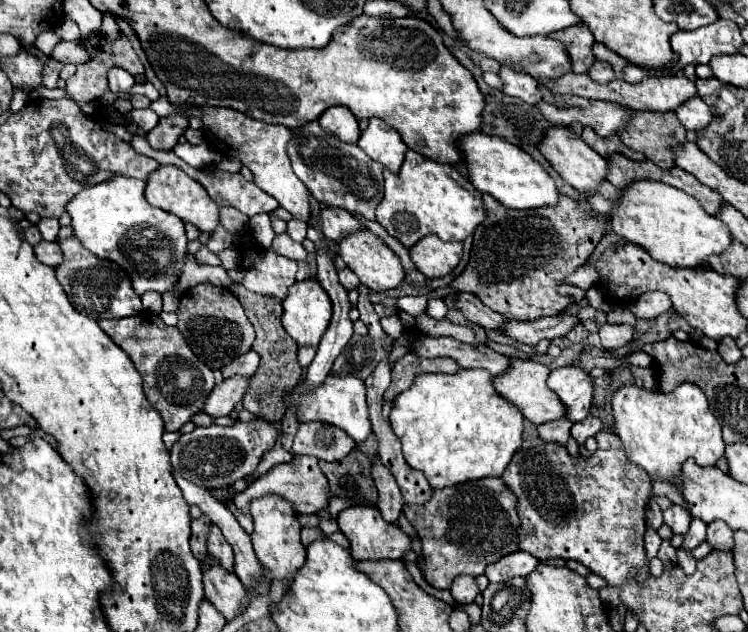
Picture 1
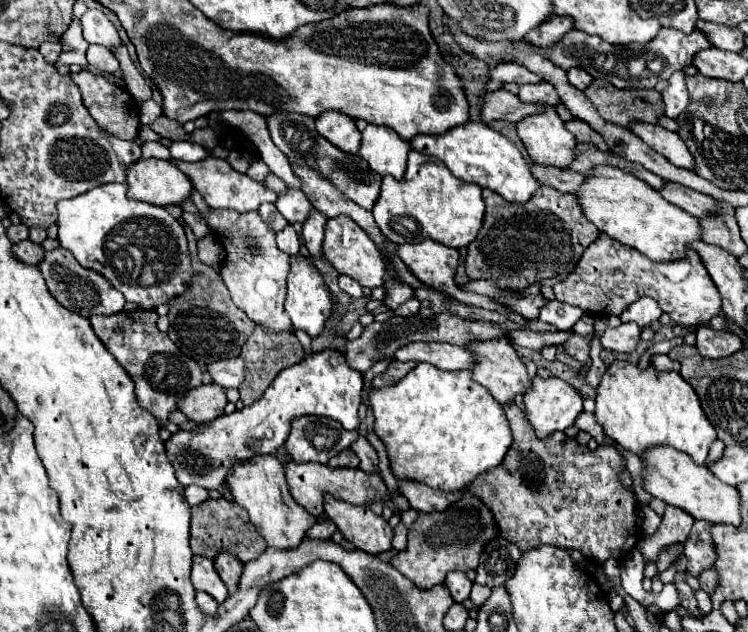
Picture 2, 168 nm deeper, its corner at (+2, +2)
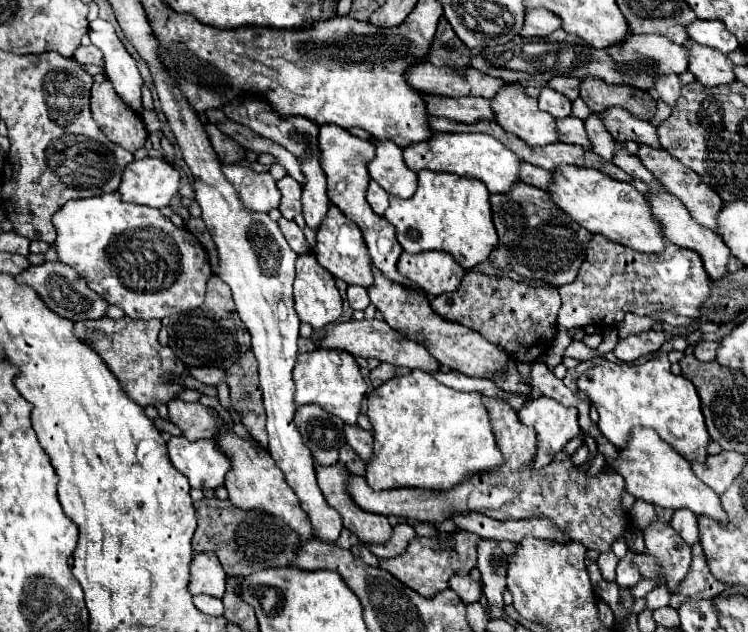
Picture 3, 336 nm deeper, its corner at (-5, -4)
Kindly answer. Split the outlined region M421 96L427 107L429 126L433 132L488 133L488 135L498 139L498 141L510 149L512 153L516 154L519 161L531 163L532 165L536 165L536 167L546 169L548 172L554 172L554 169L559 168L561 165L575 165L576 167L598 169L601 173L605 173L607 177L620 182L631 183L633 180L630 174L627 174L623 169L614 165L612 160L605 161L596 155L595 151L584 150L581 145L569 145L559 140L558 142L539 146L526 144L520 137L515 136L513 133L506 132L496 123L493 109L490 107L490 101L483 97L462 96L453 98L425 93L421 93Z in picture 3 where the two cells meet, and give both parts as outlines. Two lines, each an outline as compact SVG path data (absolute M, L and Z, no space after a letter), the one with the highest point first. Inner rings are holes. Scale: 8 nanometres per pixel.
M421 93L428 116L447 118L459 123L473 124L482 120L495 120L490 101L483 97L458 98Z
M429 116L429 126L430 130L433 132L480 132L480 133L488 133L488 135L498 139L502 145L506 146L506 148L510 149L512 153L516 154L518 160L525 163L531 163L532 165L536 165L536 167L541 167L542 169L546 169L548 172L554 172L554 169L559 168L561 165L575 165L576 167L583 168L593 168L598 169L601 173L605 173L607 177L618 180L620 182L628 182L631 183L633 180L630 177L630 174L627 174L623 169L620 169L618 166L614 165L613 161L605 161L601 159L600 156L596 155L595 151L592 150L584 150L581 145L569 145L566 143L562 143L558 140L558 142L543 144L539 146L530 146L526 144L525 141L522 141L520 137L515 136L513 133L506 132L495 120L482 120L478 121L478 123L467 124L467 123L459 123L457 121Z

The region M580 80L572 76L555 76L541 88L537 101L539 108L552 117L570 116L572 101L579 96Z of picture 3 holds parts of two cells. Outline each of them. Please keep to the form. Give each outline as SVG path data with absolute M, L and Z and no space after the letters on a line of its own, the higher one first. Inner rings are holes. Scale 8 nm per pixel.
M555 76L547 83L547 87L565 95L570 101L579 96L580 80L572 76Z
M547 86L541 88L537 101L540 110L550 113L555 118L568 117L572 111L572 101L562 93L558 93Z

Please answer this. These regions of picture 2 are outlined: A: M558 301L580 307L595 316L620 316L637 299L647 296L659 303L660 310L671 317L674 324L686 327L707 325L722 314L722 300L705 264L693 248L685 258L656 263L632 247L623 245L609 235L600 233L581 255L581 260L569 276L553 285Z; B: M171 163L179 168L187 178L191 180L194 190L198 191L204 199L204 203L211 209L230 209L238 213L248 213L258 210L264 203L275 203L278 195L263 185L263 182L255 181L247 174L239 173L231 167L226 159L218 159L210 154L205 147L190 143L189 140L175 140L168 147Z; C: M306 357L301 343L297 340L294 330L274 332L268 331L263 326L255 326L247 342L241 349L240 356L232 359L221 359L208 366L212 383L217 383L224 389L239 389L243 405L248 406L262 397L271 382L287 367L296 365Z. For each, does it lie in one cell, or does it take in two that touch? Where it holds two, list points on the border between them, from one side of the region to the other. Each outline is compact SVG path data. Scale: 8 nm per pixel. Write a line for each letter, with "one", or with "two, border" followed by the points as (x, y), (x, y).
A: one
B: two, border (210, 154), (197, 161), (173, 158)
C: two, border (239, 356), (243, 358), (245, 370), (242, 382), (237, 387)

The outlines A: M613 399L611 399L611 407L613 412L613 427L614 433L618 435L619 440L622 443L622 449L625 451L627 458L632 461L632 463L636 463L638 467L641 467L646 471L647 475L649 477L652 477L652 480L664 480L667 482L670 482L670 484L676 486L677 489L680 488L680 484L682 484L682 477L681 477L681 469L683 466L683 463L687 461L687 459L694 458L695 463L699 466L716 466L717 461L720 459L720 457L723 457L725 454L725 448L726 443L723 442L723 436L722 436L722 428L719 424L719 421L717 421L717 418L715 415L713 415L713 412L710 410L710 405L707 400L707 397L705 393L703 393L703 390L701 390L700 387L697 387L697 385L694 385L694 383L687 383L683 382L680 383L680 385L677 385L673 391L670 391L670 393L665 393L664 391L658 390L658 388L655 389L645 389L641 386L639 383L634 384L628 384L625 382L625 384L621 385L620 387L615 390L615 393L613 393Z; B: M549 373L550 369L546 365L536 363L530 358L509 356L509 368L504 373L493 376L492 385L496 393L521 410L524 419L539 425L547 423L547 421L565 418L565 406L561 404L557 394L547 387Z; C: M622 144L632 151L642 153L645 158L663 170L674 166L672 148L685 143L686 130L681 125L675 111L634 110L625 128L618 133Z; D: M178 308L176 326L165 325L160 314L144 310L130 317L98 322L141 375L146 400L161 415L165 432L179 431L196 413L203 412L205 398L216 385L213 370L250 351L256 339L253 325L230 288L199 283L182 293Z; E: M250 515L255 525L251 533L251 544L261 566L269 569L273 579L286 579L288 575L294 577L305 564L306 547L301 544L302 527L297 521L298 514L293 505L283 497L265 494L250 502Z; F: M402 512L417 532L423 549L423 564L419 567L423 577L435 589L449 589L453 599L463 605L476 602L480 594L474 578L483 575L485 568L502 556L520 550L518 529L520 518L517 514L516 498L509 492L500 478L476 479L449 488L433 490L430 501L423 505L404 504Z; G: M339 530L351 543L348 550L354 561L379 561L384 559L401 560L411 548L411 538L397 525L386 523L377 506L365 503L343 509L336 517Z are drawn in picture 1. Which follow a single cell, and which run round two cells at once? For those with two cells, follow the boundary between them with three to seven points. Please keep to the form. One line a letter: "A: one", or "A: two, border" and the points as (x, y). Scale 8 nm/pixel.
A: one
B: one
C: one
D: two, border (176, 325), (177, 330), (190, 350), (212, 370)
E: one
F: two, border (473, 578), (468, 574), (459, 574), (451, 582), (449, 588)
G: one

